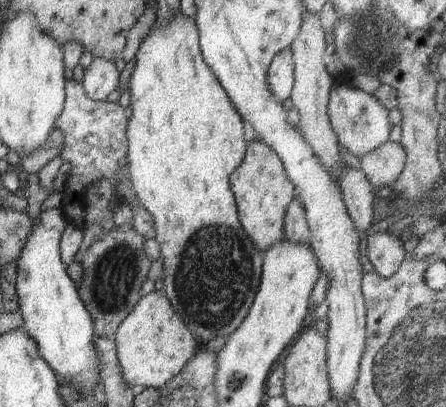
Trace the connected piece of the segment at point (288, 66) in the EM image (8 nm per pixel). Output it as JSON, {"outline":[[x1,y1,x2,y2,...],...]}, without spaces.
{"outline":[[290,48,279,51,273,57,268,68,267,82,272,95,280,103,291,96,294,85,294,58]]}

